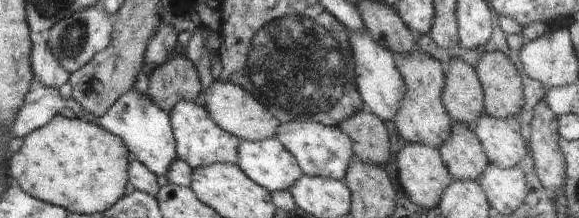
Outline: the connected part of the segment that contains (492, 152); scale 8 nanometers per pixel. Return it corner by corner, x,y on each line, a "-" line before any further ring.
482,115
478,117
473,131
482,143
489,162
500,169
519,166
526,157
528,145
522,137
517,118
500,119

